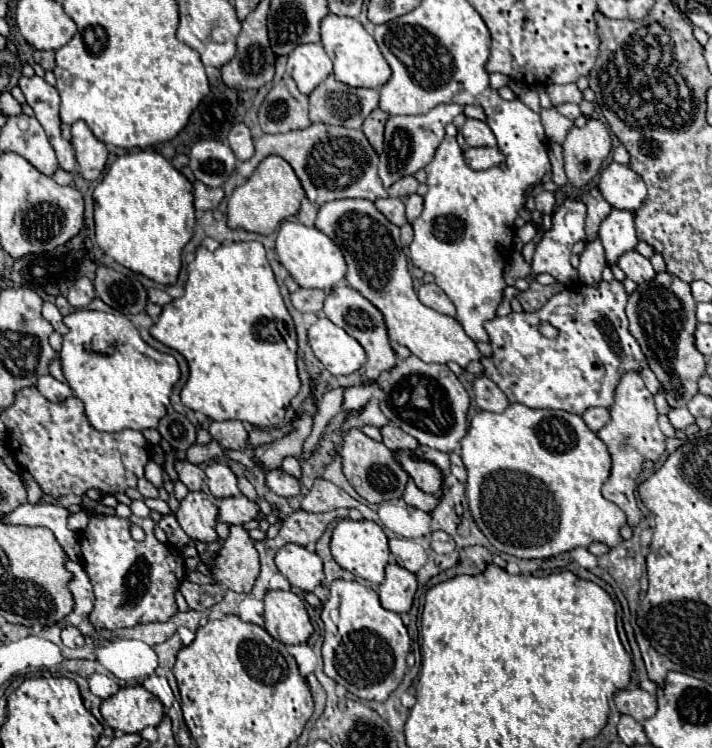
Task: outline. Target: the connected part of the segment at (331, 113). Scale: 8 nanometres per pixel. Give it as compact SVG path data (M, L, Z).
M329 76L309 94L309 116L313 122L361 128L377 104L379 90L351 88Z

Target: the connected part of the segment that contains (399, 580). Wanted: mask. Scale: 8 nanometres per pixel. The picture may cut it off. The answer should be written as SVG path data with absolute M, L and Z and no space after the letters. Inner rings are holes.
M399 564L385 566L385 582L379 586L379 598L383 608L391 612L409 612L413 596L417 592L417 578L413 572Z

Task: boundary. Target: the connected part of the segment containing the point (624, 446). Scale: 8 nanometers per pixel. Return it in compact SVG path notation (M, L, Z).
M625 372L621 376L621 382L615 390L615 402L609 408L609 412L611 412L611 422L597 432L597 436L607 444L613 458L611 476L603 484L603 496L613 504L617 504L627 514L629 526L637 526L641 518L641 510L637 508L635 488L637 488L637 478L643 470L643 462L645 460L657 462L657 458L665 452L665 436L657 424L653 394L645 388L643 378L637 372Z

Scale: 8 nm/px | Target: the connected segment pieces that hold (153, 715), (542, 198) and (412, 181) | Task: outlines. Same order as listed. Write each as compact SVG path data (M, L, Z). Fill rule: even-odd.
M123 686L115 696L103 700L101 714L113 730L141 732L147 726L157 726L165 716L165 708L143 686Z
M541 190L537 196L535 196L535 208L543 214L553 214L553 208L555 208L555 196L547 190Z
M405 176L405 178L397 180L397 182L387 190L387 194L389 194L391 198L401 198L401 200L405 200L409 194L417 192L417 186L419 186L419 182L417 182L415 176Z

